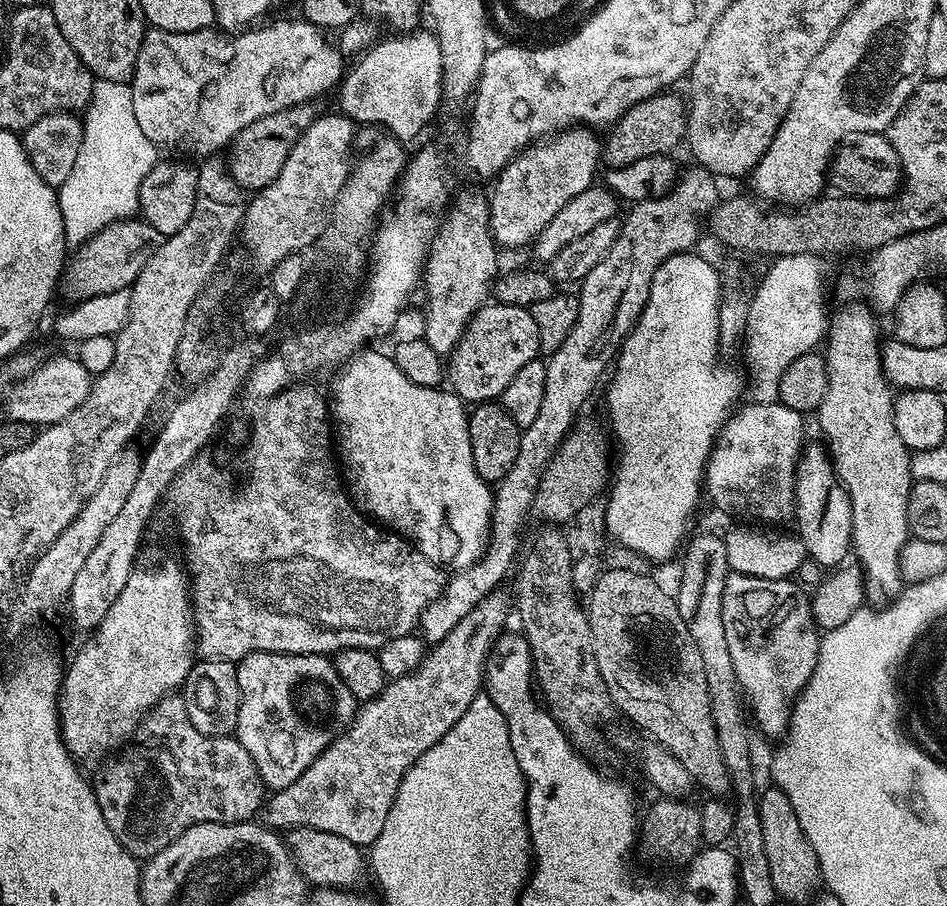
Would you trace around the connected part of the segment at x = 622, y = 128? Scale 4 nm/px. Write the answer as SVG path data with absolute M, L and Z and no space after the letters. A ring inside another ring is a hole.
M665 90L659 96L651 96L638 102L622 118L611 125L606 139L602 144L602 160L605 165L621 168L630 162L638 162L638 158L651 156L667 156L675 153L675 148L681 147L686 136L688 117L683 99L675 96L675 91Z

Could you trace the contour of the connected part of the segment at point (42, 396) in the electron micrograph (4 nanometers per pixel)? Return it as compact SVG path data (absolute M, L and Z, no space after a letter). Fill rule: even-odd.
M56 356L45 359L40 368L32 376L21 380L15 384L7 393L4 408L8 411L6 414L8 420L21 420L33 426L47 426L62 422L86 398L92 390L94 383L93 373L88 373L88 368L80 360L71 360L68 356Z

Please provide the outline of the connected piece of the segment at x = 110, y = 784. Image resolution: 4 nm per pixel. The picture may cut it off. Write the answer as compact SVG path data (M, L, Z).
M183 695L163 696L144 717L138 732L141 737L148 736L148 756L113 755L99 769L100 777L94 780L96 801L102 810L102 818L106 818L106 826L114 830L114 838L118 838L118 842L122 842L124 849L137 861L151 860L154 854L166 850L170 842L190 830L190 826L243 824L263 809L266 789L258 774L258 766L254 766L254 758L246 754L246 746L232 736L207 736L194 730Z

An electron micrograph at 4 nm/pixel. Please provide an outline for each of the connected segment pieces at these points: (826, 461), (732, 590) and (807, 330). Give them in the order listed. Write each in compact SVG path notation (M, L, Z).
M809 443L796 463L795 531L804 544L807 559L820 564L821 569L836 570L852 552L852 515L848 495L832 468L832 458L823 443Z
M729 571L722 590L722 630L726 630L726 643L730 645L730 662L734 662L736 683L750 709L755 727L756 724L760 727L762 735L777 738L787 733L792 708L814 670L822 639L812 618L809 593L800 586L792 592L792 583L791 579L767 580Z
M796 254L777 257L749 299L744 351L748 362L748 381L743 401L768 405L779 401L778 382L783 371L802 354L813 351L827 333L828 313L822 308L820 288L823 259L816 255Z

